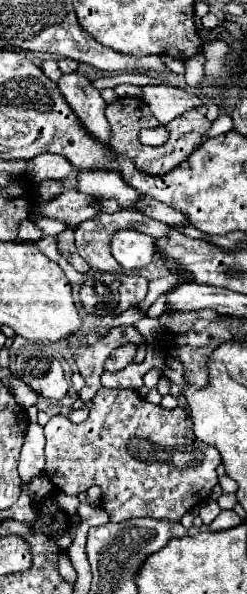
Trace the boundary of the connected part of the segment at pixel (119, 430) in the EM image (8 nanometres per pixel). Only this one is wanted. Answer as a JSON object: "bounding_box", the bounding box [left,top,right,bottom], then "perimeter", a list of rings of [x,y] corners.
{"bounding_box":[45,386,221,522],"perimeter":[[[101,386],[97,396],[93,398],[87,420],[83,420],[81,424],[71,424],[69,420],[65,420],[65,416],[53,416],[45,426],[45,438],[47,478],[55,484],[55,488],[63,490],[69,496],[77,496],[89,486],[99,486],[103,490],[101,502],[109,512],[111,522],[123,522],[143,516],[181,520],[181,516],[191,506],[209,498],[211,488],[217,484],[215,468],[221,464],[221,454],[195,438],[189,412],[185,412],[183,408],[163,410],[161,406],[149,404],[137,390]]]}

